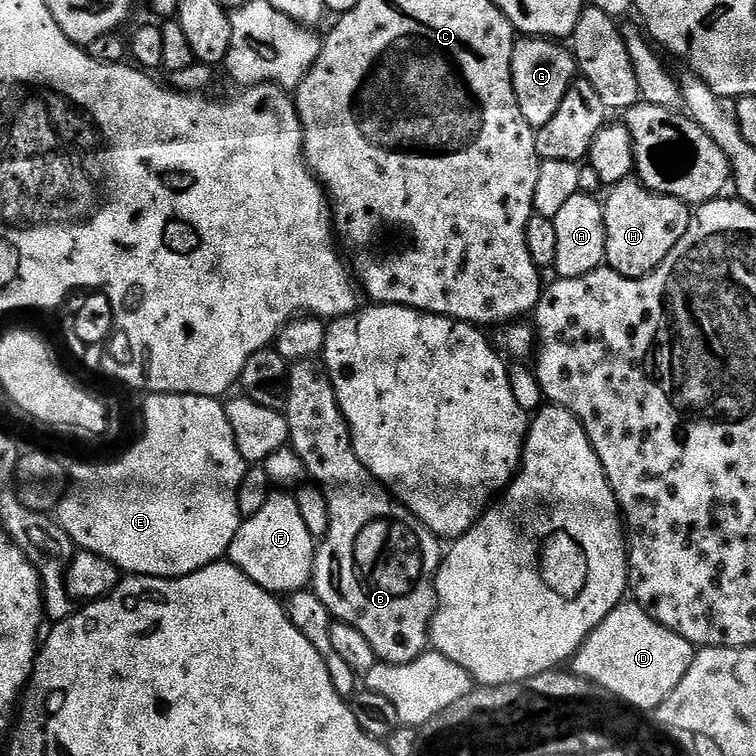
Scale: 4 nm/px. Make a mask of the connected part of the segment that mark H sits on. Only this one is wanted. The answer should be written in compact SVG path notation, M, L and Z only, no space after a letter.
M629 178L611 185L608 197L603 197L604 221L606 222L607 267L626 278L641 280L648 276L682 242L682 234L692 221L693 209L678 198L663 196L644 187L639 179Z

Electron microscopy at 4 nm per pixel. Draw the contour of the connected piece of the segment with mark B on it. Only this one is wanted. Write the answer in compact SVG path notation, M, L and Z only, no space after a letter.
M319 359L297 360L289 367L288 406L286 415L288 418L288 444L298 454L298 458L302 458L302 462L306 466L309 477L314 481L316 487L322 490L322 494L326 494L326 506L330 510L330 526L328 527L328 532L324 535L324 539L319 541L316 549L316 565L312 571L311 587L314 589L316 596L322 598L322 606L326 606L326 610L330 610L333 621L354 626L366 637L366 642L370 642L370 646L374 646L374 654L376 655L377 661L386 664L414 662L421 654L429 651L430 648L432 619L436 613L436 571L440 569L440 561L442 559L441 541L417 518L417 516L410 514L410 510L406 510L406 506L399 504L397 500L372 477L370 470L366 470L366 466L362 466L362 462L358 462L358 454L354 454L354 446L350 438L348 423L342 414L342 410L338 406L338 398L334 394L334 386L330 382L330 374Z

